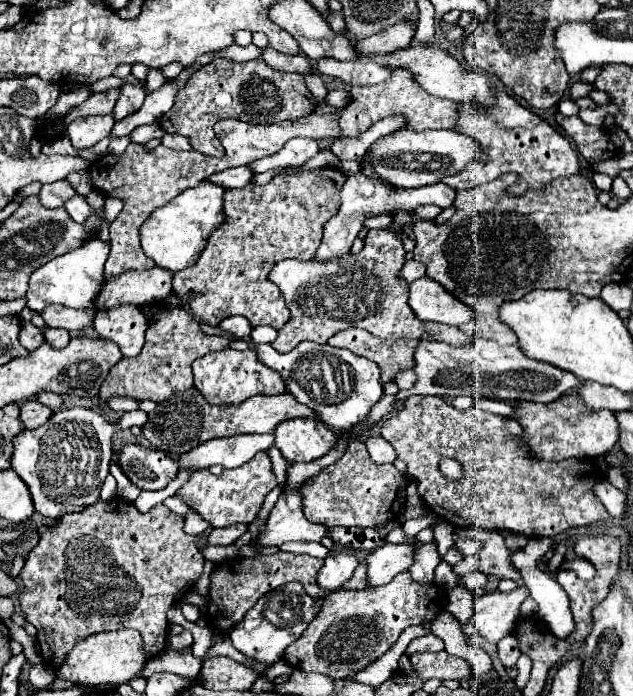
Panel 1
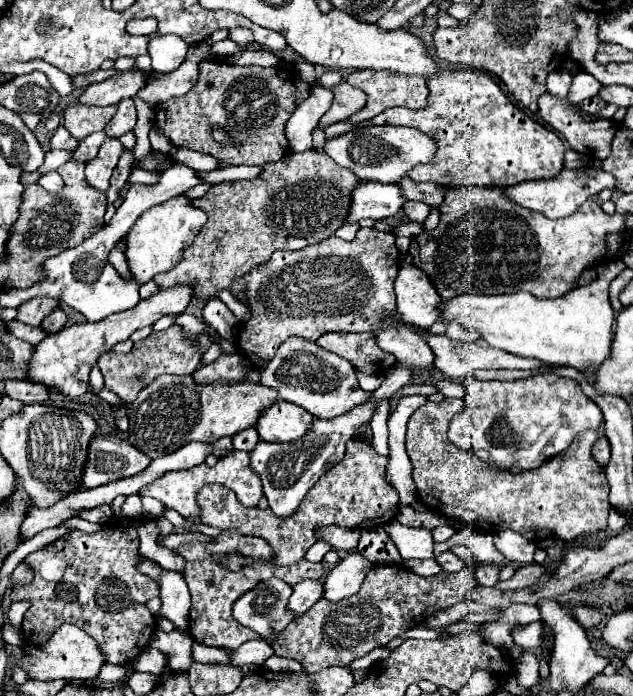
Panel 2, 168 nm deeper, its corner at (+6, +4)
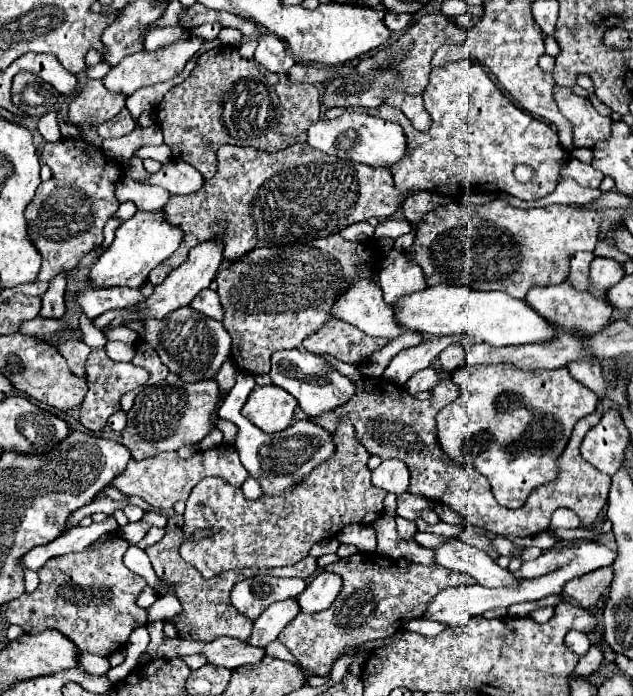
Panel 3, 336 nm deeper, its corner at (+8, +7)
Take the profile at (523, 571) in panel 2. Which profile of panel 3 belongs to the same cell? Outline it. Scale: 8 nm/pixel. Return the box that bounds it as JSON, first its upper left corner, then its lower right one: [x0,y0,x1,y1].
[512,548,570,578]

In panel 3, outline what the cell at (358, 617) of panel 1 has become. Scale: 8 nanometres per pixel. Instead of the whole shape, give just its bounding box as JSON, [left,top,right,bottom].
[278,552,474,676]

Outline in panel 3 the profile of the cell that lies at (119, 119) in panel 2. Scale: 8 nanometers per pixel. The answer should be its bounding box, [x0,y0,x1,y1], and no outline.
[98,108,136,138]

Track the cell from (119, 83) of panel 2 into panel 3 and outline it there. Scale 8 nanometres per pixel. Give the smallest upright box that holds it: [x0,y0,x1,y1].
[102,38,202,96]

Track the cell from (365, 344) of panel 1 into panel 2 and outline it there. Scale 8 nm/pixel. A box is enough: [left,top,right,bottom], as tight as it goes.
[316,333,396,375]

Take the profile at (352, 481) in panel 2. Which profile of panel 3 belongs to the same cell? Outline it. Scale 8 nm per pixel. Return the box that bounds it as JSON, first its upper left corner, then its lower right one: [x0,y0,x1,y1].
[180,420,386,578]

